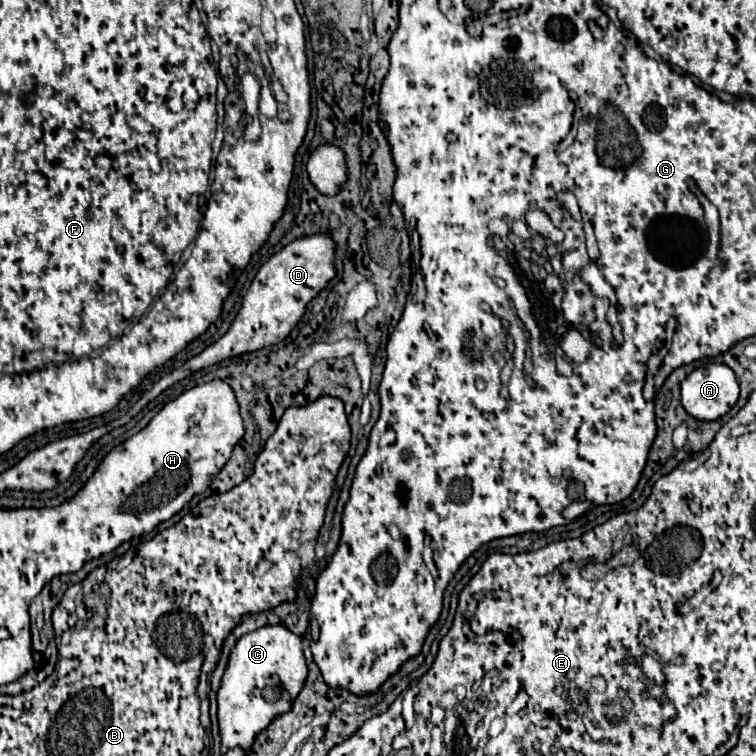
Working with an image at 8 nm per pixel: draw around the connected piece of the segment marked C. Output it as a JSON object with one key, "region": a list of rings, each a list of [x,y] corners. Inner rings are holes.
{"region":[[[266,625],[242,635],[230,653],[218,689],[222,753],[226,753],[230,747],[242,747],[244,751],[248,751],[254,743],[256,733],[266,729],[274,717],[286,713],[292,707],[292,701],[304,687],[306,673],[308,669],[300,637],[290,629],[284,629],[282,625]],[[274,675],[280,677],[280,685],[276,685]],[[282,691],[288,691],[290,697],[280,697]]]}

